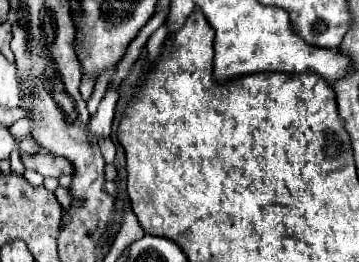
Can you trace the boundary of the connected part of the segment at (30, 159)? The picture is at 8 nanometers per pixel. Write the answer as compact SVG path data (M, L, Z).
M23 139L19 143L21 159L23 159L23 165L27 169L33 169L33 171L41 173L43 177L55 177L55 179L59 179L61 175L75 173L75 167L73 167L73 163L69 163L69 159L55 157L55 155L49 155L45 151L33 151L33 145L27 141L33 141L33 139Z

